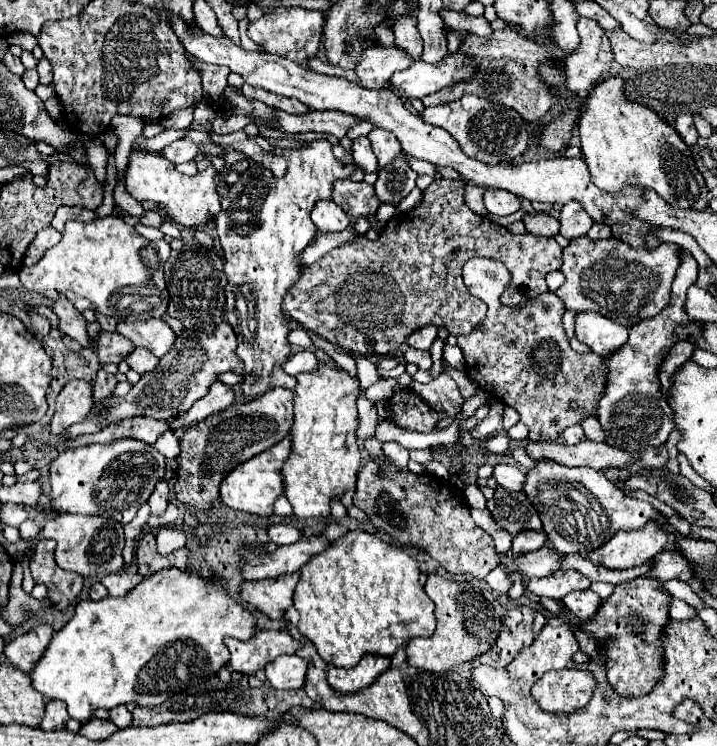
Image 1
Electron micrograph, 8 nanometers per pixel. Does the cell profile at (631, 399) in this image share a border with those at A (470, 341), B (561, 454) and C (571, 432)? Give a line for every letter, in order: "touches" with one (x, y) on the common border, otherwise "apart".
A: touches (605, 386)
B: touches (619, 448)
C: apart

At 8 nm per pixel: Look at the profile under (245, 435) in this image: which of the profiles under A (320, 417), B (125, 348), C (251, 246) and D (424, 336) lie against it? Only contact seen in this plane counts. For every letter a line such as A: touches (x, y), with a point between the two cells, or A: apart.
A: touches (293, 411)
B: apart
C: touches (270, 391)
D: apart

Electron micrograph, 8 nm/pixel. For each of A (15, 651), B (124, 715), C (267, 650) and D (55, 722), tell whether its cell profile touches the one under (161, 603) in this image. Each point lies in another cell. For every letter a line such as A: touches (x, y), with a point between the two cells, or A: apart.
A: touches (42, 653)
B: touches (120, 704)
C: touches (235, 639)
D: touches (66, 709)

